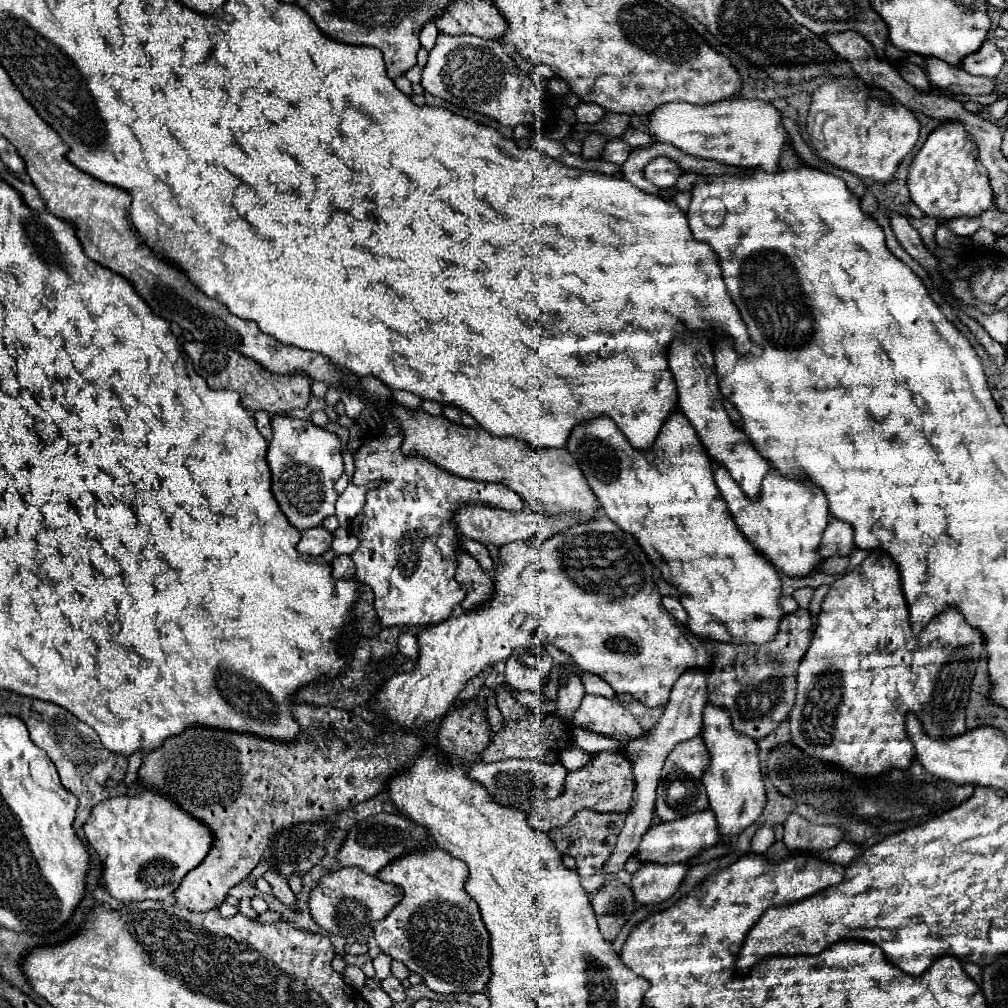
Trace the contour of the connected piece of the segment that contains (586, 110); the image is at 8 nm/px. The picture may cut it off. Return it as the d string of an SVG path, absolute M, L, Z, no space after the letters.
M580 103L578 107L576 107L576 117L578 117L578 121L580 123L590 123L590 125L594 125L594 123L598 123L602 117L604 117L604 109L602 107L598 107L598 105L594 105L594 103Z

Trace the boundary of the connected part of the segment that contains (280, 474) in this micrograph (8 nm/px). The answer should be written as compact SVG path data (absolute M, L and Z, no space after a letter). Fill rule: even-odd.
M272 415L272 433L266 461L272 473L272 493L276 503L298 531L322 525L326 517L334 515L334 503L338 499L334 483L344 473L338 435L326 431L324 427L316 427L310 421L286 415ZM290 473L292 477L284 481L284 475Z

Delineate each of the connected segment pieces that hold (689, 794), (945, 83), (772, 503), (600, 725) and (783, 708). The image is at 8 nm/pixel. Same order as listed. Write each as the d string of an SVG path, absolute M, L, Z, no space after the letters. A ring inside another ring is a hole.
M694 737L692 741L682 741L670 751L670 755L666 757L664 769L662 769L662 777L658 783L658 795L656 795L656 811L664 821L680 819L680 817L686 817L694 811L708 807L708 797L700 781L702 769L706 767L706 763L708 763L708 749L702 743L702 737Z
M924 57L928 81L940 89L948 89L954 95L990 95L994 91L994 79L974 77L962 71L962 67L948 65L942 59Z
M714 463L714 481L720 495L728 503L738 529L762 555L768 557L774 567L782 569L790 577L804 577L812 569L820 567L822 559L818 557L816 549L820 545L822 531L828 525L830 511L826 493L816 483L806 479L788 479L776 467L770 467L764 477L760 497L750 499L748 495L742 495L738 483L734 483L730 473L724 467L718 467L718 463Z
M584 695L582 705L574 715L574 725L592 727L596 733L616 737L622 743L646 733L620 701L602 695Z
M796 609L782 617L778 635L770 643L718 643L714 657L714 671L708 681L708 703L726 707L732 715L736 731L760 739L776 729L776 725L788 717L794 705L794 675L798 665L810 647L814 629L808 609Z

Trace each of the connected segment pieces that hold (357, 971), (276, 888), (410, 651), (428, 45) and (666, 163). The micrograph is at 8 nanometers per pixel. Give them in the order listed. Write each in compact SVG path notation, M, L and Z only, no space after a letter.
M348 965L348 967L346 967L344 979L346 979L348 985L352 985L352 987L356 987L356 989L362 989L364 983L366 983L366 977L364 977L362 969L356 967L356 965Z
M268 869L268 871L264 873L264 879L270 883L272 893L274 893L282 903L286 903L286 905L292 905L292 903L294 903L294 893L290 891L288 881L282 879L282 875L278 875L278 871L270 871L270 869Z
M402 633L402 637L398 639L398 651L408 659L416 659L418 657L418 637L412 633Z
M430 21L430 23L426 23L426 25L422 27L422 31L420 31L420 43L422 43L422 47L430 51L430 49L434 47L436 35L438 35L438 29L436 29L436 25L434 25L432 21Z
M656 157L644 167L644 177L662 189L674 187L680 173L682 173L682 169L678 167L678 163L670 161L668 157Z

